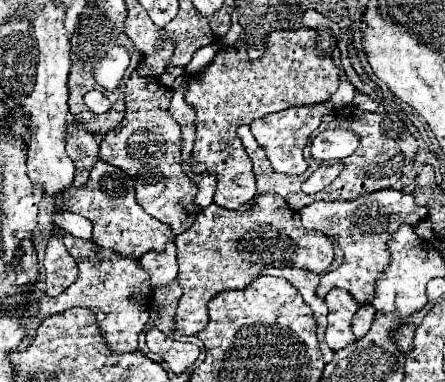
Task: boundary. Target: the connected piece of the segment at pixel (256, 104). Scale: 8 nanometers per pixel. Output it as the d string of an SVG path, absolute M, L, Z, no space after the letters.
M314 28L274 30L262 40L266 52L258 60L248 60L246 42L236 42L218 50L218 60L210 62L202 74L186 78L188 90L184 100L196 110L196 142L190 158L192 172L208 172L216 176L214 204L226 210L238 210L254 198L256 180L252 162L236 134L238 126L250 124L254 118L264 118L270 112L280 112L292 106L310 106L328 102L338 90L340 68L330 56L316 50L318 32Z

